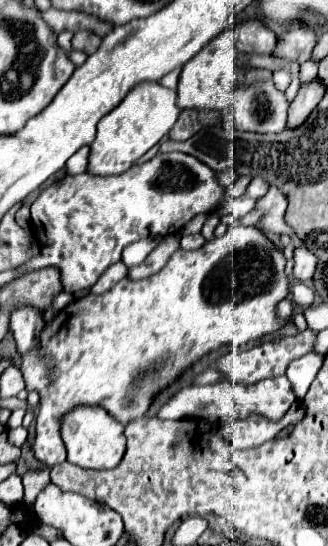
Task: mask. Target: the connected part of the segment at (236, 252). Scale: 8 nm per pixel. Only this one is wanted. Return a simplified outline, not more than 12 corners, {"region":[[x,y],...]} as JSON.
{"region":[[257,228],[181,248],[49,320],[19,370],[33,456],[59,420],[123,426],[209,352],[281,330]]}

